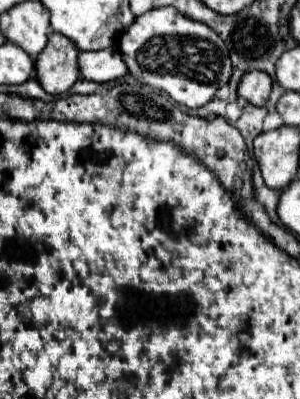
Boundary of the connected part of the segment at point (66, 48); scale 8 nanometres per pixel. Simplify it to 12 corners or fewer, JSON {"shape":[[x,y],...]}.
{"shape":[[49,35],[35,59],[39,85],[61,95],[79,79],[77,47]]}

